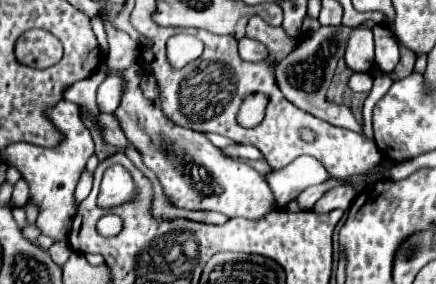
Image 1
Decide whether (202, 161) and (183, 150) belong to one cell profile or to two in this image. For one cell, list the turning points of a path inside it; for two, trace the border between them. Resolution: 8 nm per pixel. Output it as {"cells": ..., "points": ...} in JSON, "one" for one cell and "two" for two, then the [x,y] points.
{"cells":"one","points":[[193,152]]}

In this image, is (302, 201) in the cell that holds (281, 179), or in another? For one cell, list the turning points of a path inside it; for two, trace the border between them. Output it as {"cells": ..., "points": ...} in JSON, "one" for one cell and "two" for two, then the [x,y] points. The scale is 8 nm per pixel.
{"cells":"two","points":[[295,200],[295,197],[307,187],[322,185],[334,178]]}

